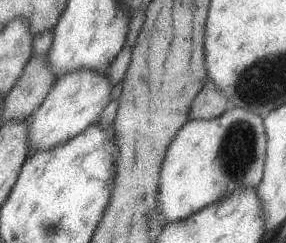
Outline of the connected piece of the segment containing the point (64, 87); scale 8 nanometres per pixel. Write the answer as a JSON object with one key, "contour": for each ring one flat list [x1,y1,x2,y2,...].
{"contour":[[76,70,57,78,54,87,42,105,31,115,28,124,28,146,32,152,50,150,72,140,100,119,104,109,110,104,113,86,107,74,92,70]]}

